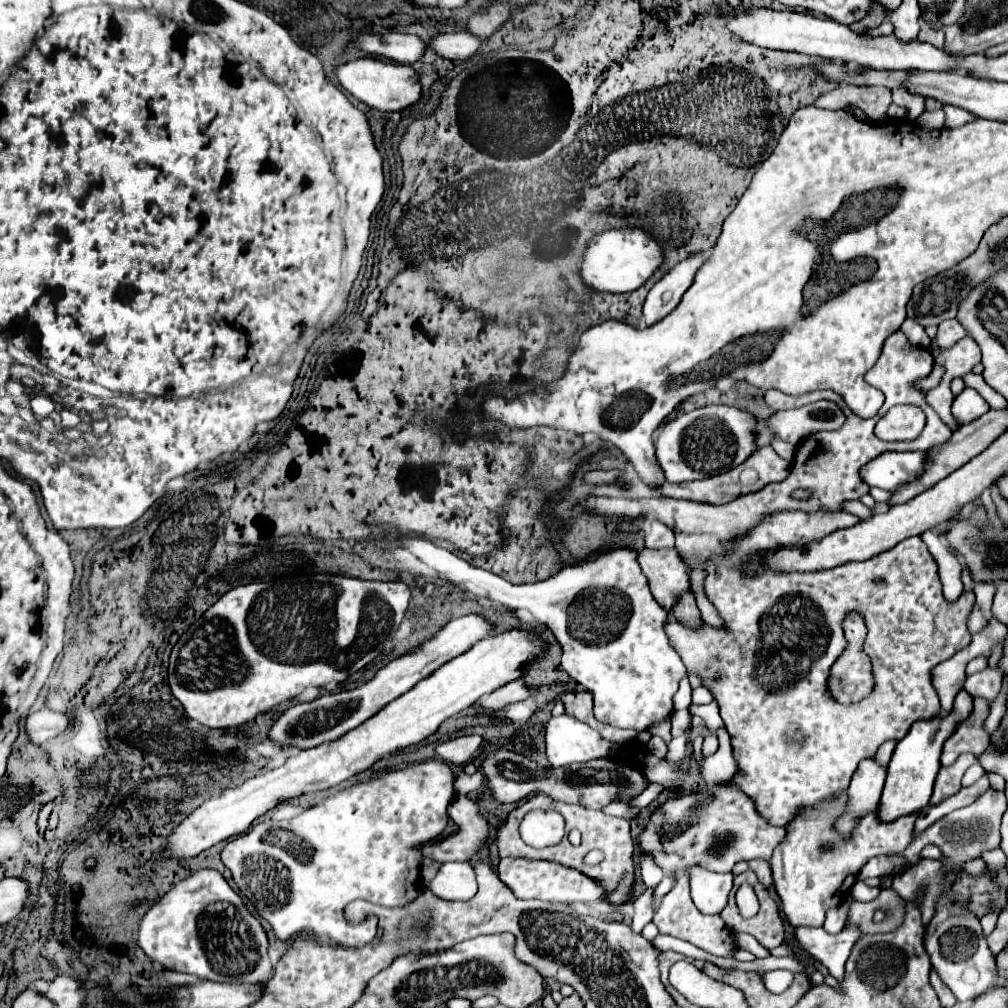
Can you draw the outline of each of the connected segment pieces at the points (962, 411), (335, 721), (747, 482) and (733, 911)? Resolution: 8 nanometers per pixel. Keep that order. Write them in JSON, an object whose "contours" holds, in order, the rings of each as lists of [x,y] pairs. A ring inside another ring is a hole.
{"contours":[[[[964,389],[952,403],[952,415],[954,419],[958,419],[960,425],[966,425],[974,419],[978,419],[980,415],[984,415],[988,411],[988,403],[980,397],[980,393],[976,389]]],[[[476,613],[452,619],[442,631],[436,633],[436,637],[432,637],[430,641],[420,645],[416,651],[412,651],[412,653],[388,663],[386,667],[382,667],[376,673],[376,677],[372,681],[368,681],[366,685],[352,689],[352,691],[322,695],[314,701],[298,703],[294,707],[286,709],[272,723],[272,727],[268,731],[268,739],[276,745],[298,747],[298,749],[310,749],[310,747],[316,747],[324,741],[334,741],[334,739],[342,737],[344,733],[348,733],[350,729],[364,723],[366,719],[370,719],[372,715],[376,715],[384,705],[388,705],[390,701],[394,701],[396,697],[400,697],[402,693],[412,689],[418,681],[422,681],[424,677],[434,673],[438,667],[442,667],[450,659],[462,655],[462,651],[468,651],[474,643],[488,637],[494,629],[496,627],[492,621],[488,621],[486,617],[476,615]]],[[[760,447],[746,459],[740,467],[734,467],[730,471],[724,471],[720,475],[702,479],[702,481],[690,481],[690,483],[664,483],[660,485],[660,495],[666,497],[676,497],[676,499],[690,499],[690,501],[700,501],[700,503],[728,503],[730,499],[736,499],[738,495],[746,495],[750,491],[758,491],[768,483],[778,483],[784,481],[792,471],[792,463],[778,457],[772,447]]],[[[750,869],[734,877],[734,887],[730,891],[728,905],[722,909],[720,917],[728,923],[728,927],[754,935],[766,949],[778,947],[784,941],[784,925],[782,925],[782,919],[778,915],[778,907],[776,907],[774,899],[768,895],[768,891],[758,883],[756,875]],[[742,883],[750,883],[759,900],[759,911],[750,919],[740,917],[738,907],[734,903],[734,893],[738,891],[738,885],[742,885]]]]}

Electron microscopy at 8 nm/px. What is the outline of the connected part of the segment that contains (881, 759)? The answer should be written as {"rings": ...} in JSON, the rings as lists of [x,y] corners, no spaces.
{"rings":[[[887,741],[886,743],[883,743],[879,747],[875,755],[876,762],[881,763],[883,766],[886,766],[891,759],[891,756],[896,747],[896,744],[897,744],[896,741]]]}

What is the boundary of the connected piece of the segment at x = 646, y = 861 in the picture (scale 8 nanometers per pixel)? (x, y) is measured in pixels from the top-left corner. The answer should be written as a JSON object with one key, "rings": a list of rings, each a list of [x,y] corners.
{"rings":[[[650,853],[643,856],[641,863],[641,875],[648,888],[655,888],[663,878],[663,871],[654,863]]]}

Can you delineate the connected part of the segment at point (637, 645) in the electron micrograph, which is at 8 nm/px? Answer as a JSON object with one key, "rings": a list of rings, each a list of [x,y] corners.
{"rings":[[[398,535],[394,537],[394,543],[410,551],[412,555],[416,555],[422,563],[438,571],[446,581],[454,583],[456,587],[468,593],[474,593],[478,597],[488,597],[510,609],[526,609],[538,621],[546,623],[564,649],[564,655],[562,655],[564,671],[594,695],[594,717],[598,721],[620,727],[620,729],[646,731],[654,721],[660,721],[672,713],[672,697],[678,691],[680,679],[686,677],[686,667],[682,659],[678,657],[678,653],[670,647],[670,641],[664,633],[666,611],[654,601],[648,589],[646,575],[642,573],[634,551],[612,549],[612,551],[596,555],[594,559],[564,567],[556,575],[544,581],[512,585],[490,571],[470,565],[468,561],[456,557],[452,551],[434,545],[432,541],[424,537],[400,537]]]}

